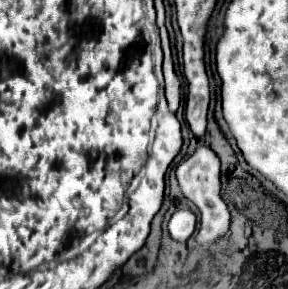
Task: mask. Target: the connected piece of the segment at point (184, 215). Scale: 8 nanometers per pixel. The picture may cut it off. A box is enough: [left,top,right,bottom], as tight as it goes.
[168,208,194,242]

